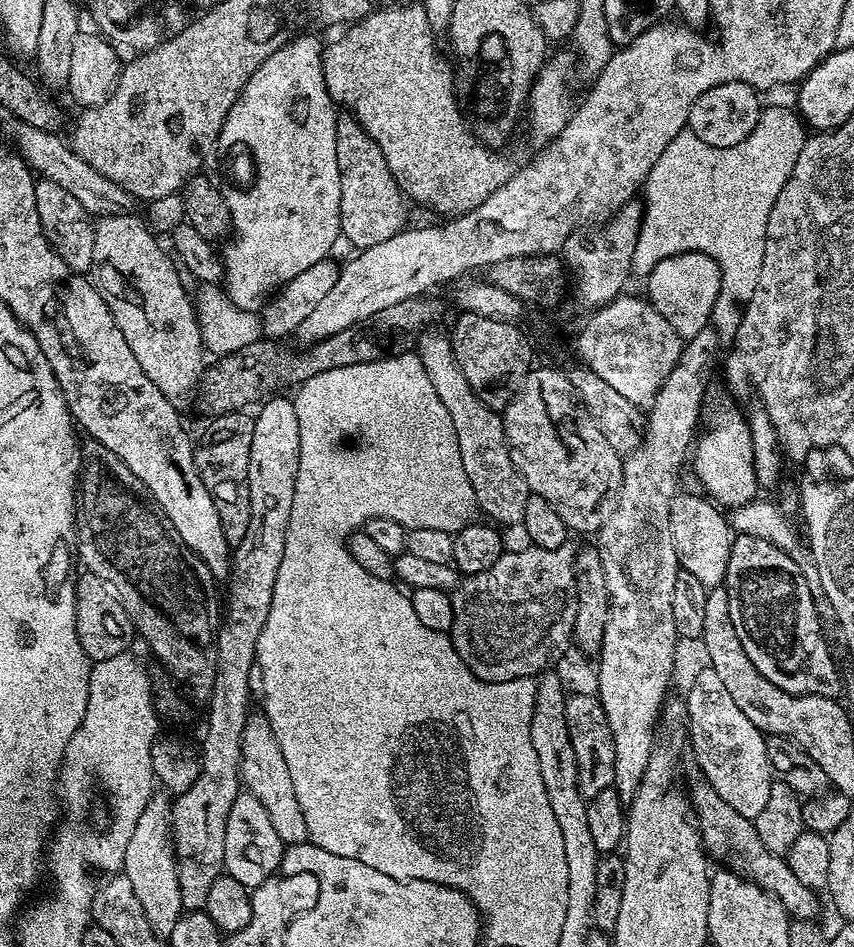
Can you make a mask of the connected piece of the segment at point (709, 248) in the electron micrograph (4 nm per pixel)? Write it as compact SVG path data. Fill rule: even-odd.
M765 107L754 130L750 130L742 142L728 148L715 148L702 142L698 134L682 131L676 135L674 142L670 142L670 146L666 146L666 150L662 150L662 158L654 162L643 183L642 219L638 244L634 246L633 273L647 278L658 262L683 252L701 252L718 262L722 286L718 302L714 302L710 324L724 342L735 340L746 306L750 298L754 298L758 277L762 275L762 258L766 254L766 222L778 194L782 194L782 186L786 186L794 170L794 162L798 162L798 154L806 139L803 119L793 109L792 112L788 108Z

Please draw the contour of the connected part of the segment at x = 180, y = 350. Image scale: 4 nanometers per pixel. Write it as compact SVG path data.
M136 214L101 216L95 221L95 226L90 279L98 294L102 294L102 302L106 302L110 314L114 314L114 322L118 322L118 330L122 330L126 346L130 346L134 358L138 358L138 366L146 370L146 378L150 378L150 382L154 382L168 400L180 402L183 396L191 397L204 374L206 349L196 320L193 297L180 281L181 269L176 264L177 269L172 265L173 257L164 253L163 246L152 237L151 230Z

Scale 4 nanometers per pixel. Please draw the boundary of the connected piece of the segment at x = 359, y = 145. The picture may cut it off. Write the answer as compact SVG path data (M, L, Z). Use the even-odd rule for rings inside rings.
M340 114L336 118L336 149L338 150L338 174L340 175L340 230L343 239L353 244L353 249L363 250L370 246L378 246L378 242L386 242L403 232L405 197L396 184L394 174L390 174L390 166L386 166L386 158L382 158L382 150L378 150L378 142L364 132L364 128L351 114Z

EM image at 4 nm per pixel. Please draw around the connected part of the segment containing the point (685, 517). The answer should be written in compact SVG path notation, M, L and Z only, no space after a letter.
M677 494L670 504L670 538L674 538L674 550L678 554L680 567L694 574L694 578L698 578L698 582L709 590L723 585L734 539L729 519L719 511L721 509L711 499L700 494Z

